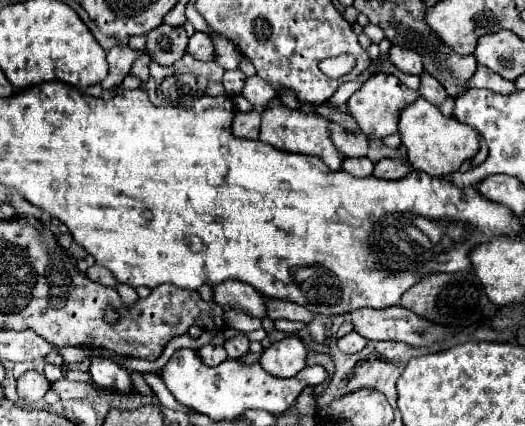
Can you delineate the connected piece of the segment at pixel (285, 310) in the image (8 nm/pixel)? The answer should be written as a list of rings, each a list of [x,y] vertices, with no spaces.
[[[270,299],[268,317],[302,321],[302,323],[310,323],[314,319],[314,315],[308,309],[304,309],[304,305],[296,305],[294,301],[280,301],[280,299]]]

